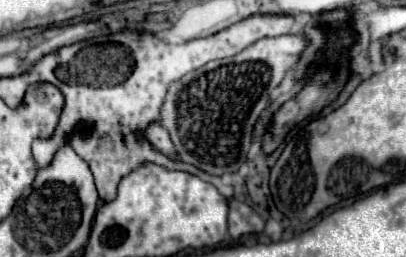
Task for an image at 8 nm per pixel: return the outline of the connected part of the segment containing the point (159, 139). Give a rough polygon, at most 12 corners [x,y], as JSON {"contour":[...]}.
{"contour":[[158,121],[144,129],[144,137],[156,151],[172,161],[176,149],[170,135]]}

